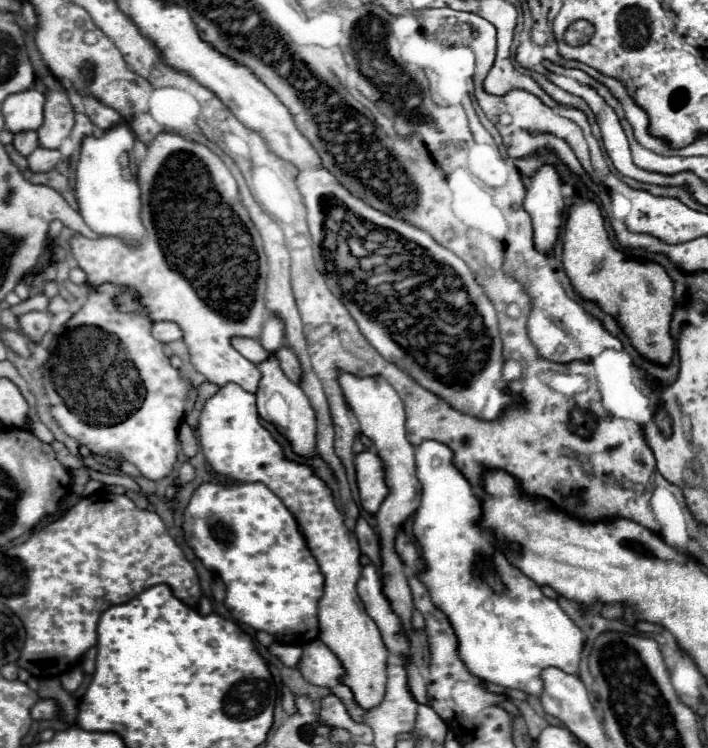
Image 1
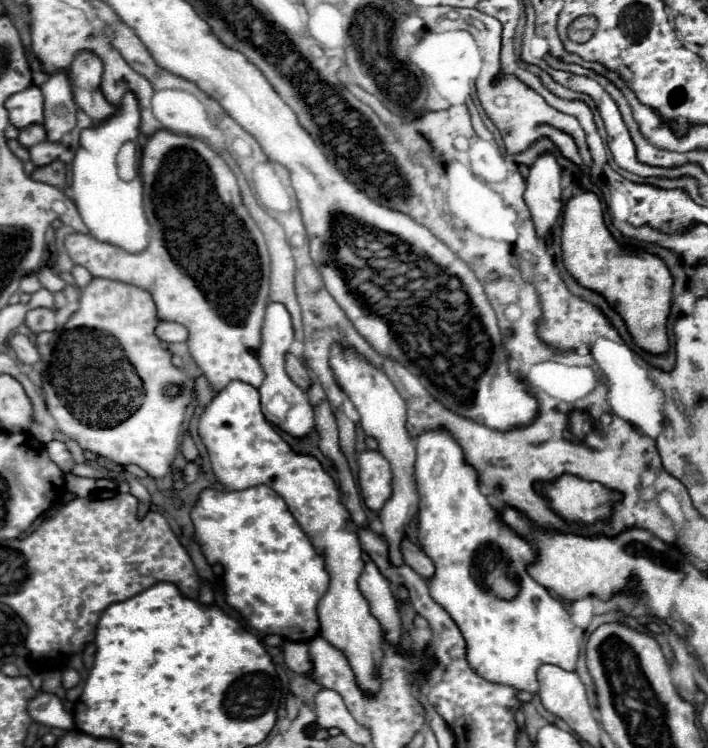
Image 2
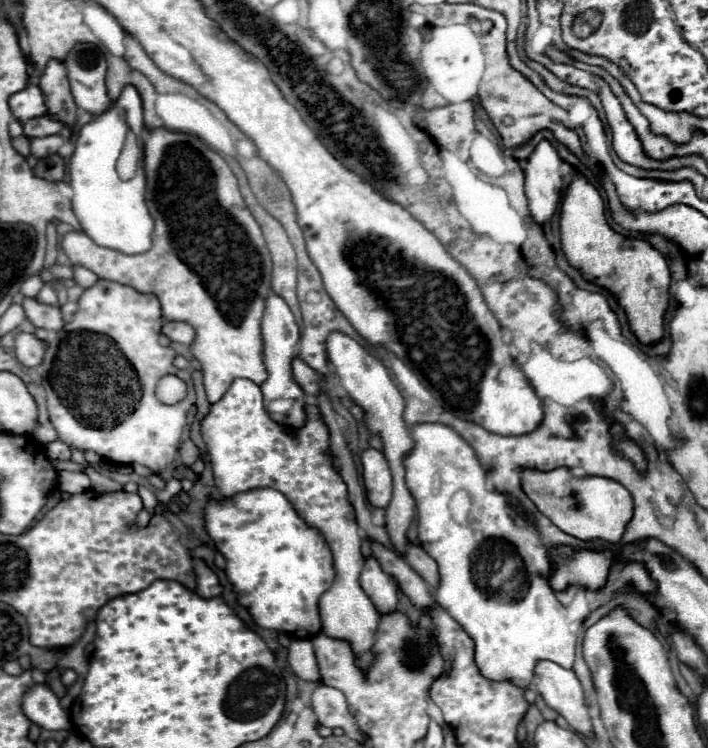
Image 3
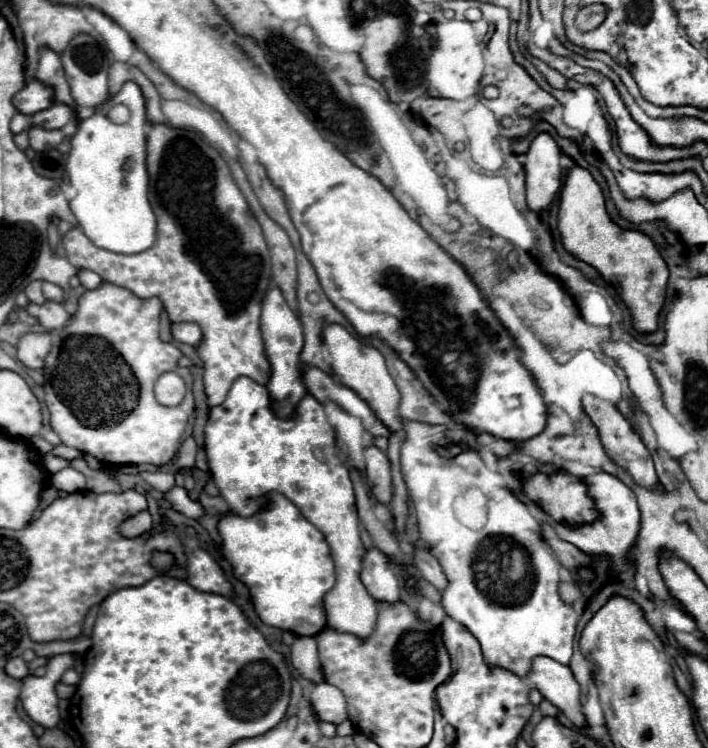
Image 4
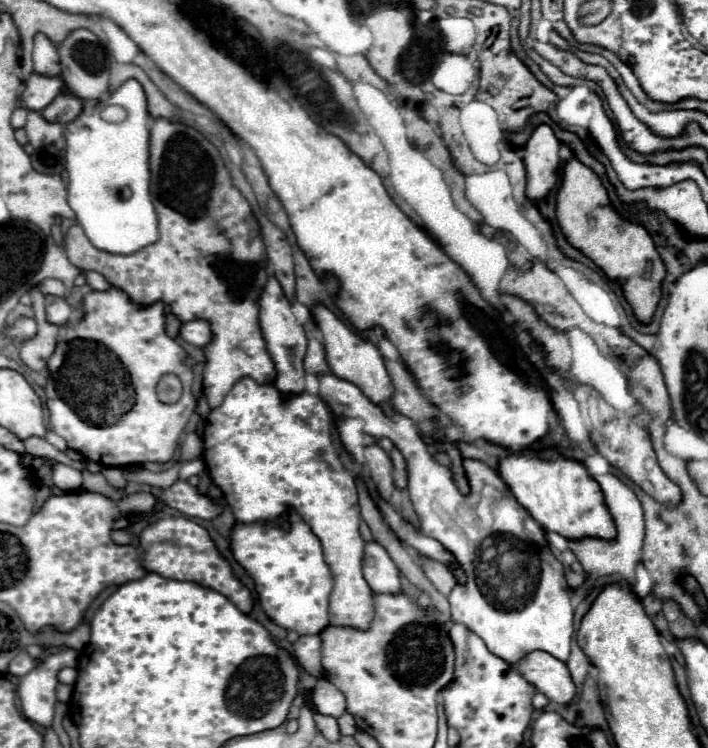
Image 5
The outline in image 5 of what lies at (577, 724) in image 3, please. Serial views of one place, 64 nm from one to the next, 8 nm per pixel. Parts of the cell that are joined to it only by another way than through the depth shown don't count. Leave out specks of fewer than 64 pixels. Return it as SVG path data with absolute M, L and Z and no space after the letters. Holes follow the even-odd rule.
M534 650L526 654L514 668L528 680L538 692L556 704L570 704L576 694L576 686L570 680L570 672L564 662L548 652Z

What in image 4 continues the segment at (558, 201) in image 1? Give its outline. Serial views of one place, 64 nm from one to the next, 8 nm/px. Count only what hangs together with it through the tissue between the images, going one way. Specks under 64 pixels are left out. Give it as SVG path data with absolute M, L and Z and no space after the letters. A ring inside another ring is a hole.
M540 132L526 152L526 200L528 208L548 210L556 192L560 190L560 148L556 140Z

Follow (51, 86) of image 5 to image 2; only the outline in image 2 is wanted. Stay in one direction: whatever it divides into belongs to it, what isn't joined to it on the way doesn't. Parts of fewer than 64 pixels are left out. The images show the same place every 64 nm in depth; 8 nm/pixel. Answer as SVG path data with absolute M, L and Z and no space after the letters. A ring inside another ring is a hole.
M30 86L22 92L12 94L6 100L6 110L10 112L10 122L16 128L26 128L30 124L40 124L44 120L42 92L38 86Z

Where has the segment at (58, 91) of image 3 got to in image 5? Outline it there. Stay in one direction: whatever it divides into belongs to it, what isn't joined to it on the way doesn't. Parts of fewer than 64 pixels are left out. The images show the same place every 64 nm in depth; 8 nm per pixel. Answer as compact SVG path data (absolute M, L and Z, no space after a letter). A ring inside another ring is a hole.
M44 34L34 36L34 70L44 76L60 74L60 60L56 46Z

